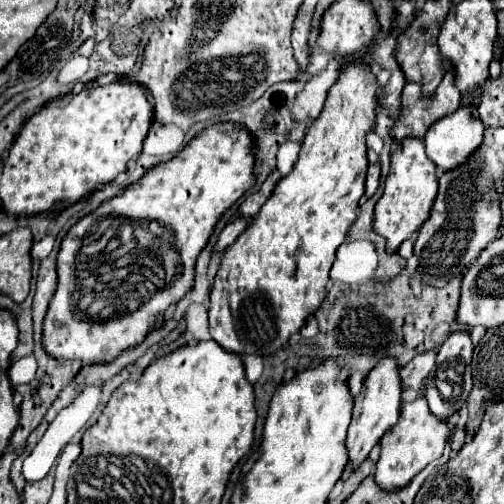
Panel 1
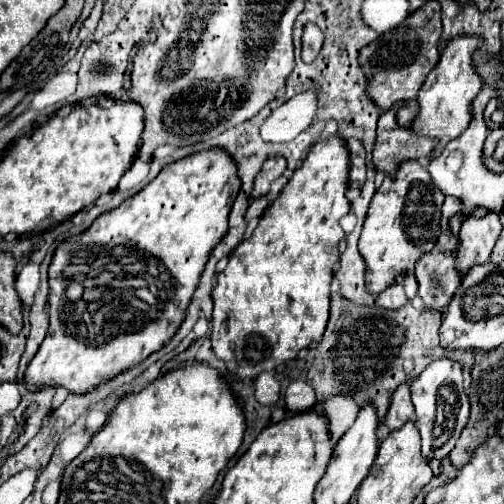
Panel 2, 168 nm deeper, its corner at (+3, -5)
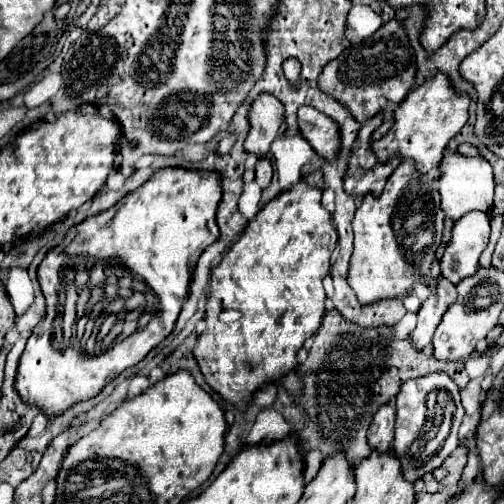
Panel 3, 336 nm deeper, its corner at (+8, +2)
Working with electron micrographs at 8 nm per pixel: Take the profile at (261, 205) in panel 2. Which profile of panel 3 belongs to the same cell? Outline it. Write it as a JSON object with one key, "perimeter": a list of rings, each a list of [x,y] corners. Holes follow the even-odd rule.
{"perimeter":[[[258,159],[256,163],[256,183],[260,185],[260,189],[266,189],[272,181],[272,165],[268,159]]]}

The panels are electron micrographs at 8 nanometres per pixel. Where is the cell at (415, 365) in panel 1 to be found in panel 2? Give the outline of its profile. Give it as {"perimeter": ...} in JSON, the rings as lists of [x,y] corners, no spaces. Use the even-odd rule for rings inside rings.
{"perimeter":[[[407,382],[407,384],[401,384],[401,388],[397,388],[397,392],[393,394],[391,406],[385,416],[385,424],[393,432],[393,430],[399,430],[409,420],[413,420],[413,404],[411,404],[409,382]]]}

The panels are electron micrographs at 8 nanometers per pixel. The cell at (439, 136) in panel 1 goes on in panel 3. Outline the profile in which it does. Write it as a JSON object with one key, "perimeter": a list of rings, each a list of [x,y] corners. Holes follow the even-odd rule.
{"perimeter":[[[446,149],[440,165],[438,165],[438,191],[442,195],[442,211],[450,221],[458,221],[468,211],[484,211],[490,213],[494,209],[494,173],[492,165],[480,157],[466,157],[454,149]]]}

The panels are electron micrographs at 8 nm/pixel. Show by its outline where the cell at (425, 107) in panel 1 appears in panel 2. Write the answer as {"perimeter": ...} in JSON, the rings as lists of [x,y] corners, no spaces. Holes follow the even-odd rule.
{"perimeter":[[[395,108],[383,112],[377,124],[377,140],[373,148],[373,166],[377,172],[395,176],[405,160],[425,160],[435,148],[435,140],[413,134],[395,122]]]}

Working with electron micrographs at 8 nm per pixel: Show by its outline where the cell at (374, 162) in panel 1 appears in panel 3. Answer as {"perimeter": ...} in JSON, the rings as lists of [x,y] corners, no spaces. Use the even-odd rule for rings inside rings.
{"perimeter":[[[302,105],[298,109],[298,125],[302,137],[312,145],[312,149],[324,159],[336,159],[340,153],[340,127],[336,121],[312,109],[310,105]]]}

